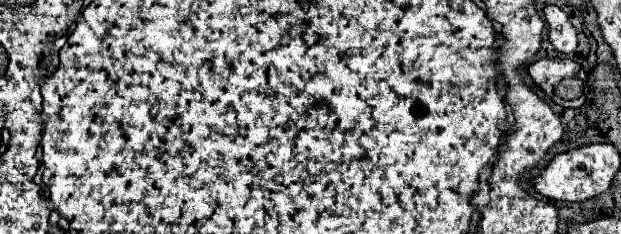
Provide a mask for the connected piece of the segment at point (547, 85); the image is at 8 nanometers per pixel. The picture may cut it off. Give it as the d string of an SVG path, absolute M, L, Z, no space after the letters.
M542 58L542 60L536 60L528 66L528 74L534 80L534 84L538 88L542 88L546 92L546 96L550 96L556 104L560 104L564 108L580 108L584 104L584 98L562 100L554 94L554 84L564 80L564 78L580 78L580 80L586 82L586 78L588 78L586 72L574 60L568 60L568 58Z

